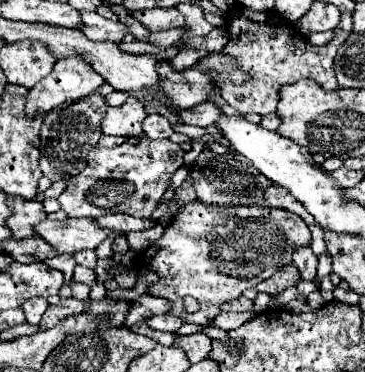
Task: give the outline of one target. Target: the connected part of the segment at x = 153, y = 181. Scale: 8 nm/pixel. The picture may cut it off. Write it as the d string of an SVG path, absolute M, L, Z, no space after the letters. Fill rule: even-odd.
M140 136L136 142L124 142L116 148L98 148L94 146L88 154L86 168L78 174L68 178L66 190L58 196L58 202L62 210L68 216L104 216L104 214L128 214L138 218L150 218L150 214L156 210L162 194L166 192L172 174L184 164L182 160L184 150L178 144L172 144L170 140L148 140L146 136Z

